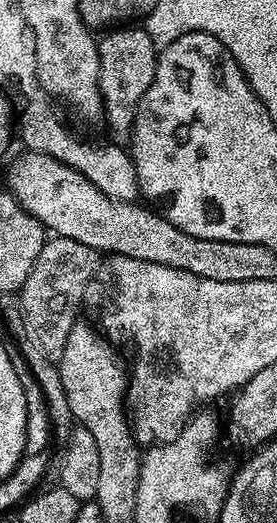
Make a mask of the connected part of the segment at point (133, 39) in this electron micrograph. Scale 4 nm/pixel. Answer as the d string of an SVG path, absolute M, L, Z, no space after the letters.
M129 24L124 28L113 28L104 39L98 41L99 52L99 88L101 100L107 114L119 121L128 123L134 117L138 102L153 83L158 47L153 45L151 36L143 28L136 30L136 25Z

